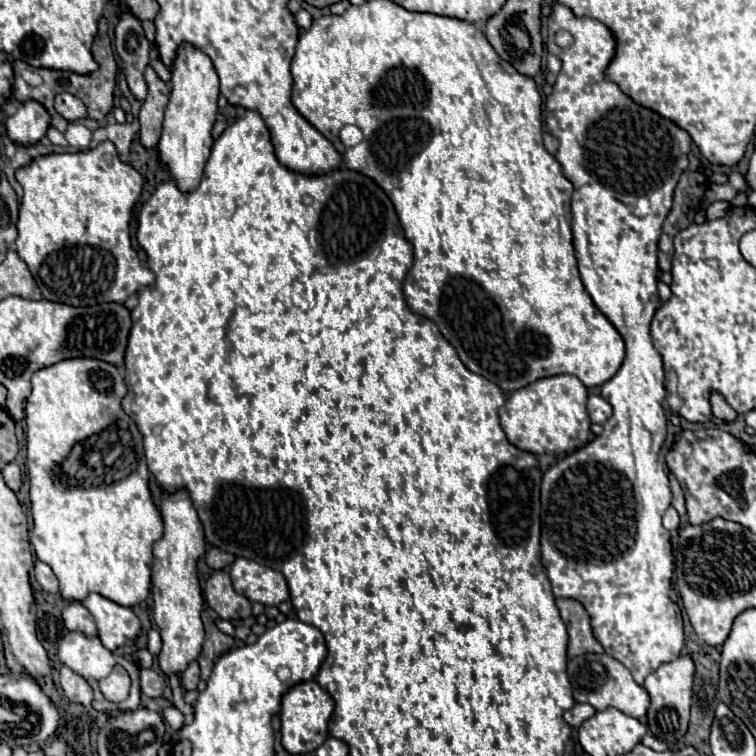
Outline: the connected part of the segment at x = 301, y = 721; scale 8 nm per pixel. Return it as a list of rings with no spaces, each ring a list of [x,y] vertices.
[[[307,681],[307,683],[297,683],[283,695],[283,705],[281,705],[281,745],[287,753],[291,755],[305,755],[309,751],[315,751],[329,735],[329,717],[333,715],[333,699],[331,695],[319,687],[317,681]]]

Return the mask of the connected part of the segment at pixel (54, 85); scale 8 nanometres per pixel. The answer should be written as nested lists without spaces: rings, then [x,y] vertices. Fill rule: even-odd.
[[[101,19],[99,21],[99,33],[95,37],[95,43],[93,43],[93,57],[95,61],[99,63],[99,69],[95,73],[89,73],[89,75],[77,75],[77,73],[63,73],[63,71],[53,71],[53,69],[31,69],[27,63],[21,63],[21,61],[15,61],[13,63],[13,69],[15,69],[15,83],[13,83],[13,89],[11,89],[11,95],[7,97],[7,101],[19,101],[19,103],[25,103],[25,101],[39,101],[47,113],[51,115],[51,127],[59,129],[61,133],[65,133],[69,121],[63,119],[55,109],[53,109],[53,99],[57,93],[71,93],[71,95],[85,95],[85,105],[87,105],[87,111],[89,111],[89,117],[103,123],[105,121],[105,115],[113,109],[113,89],[115,89],[115,79],[117,79],[117,61],[115,61],[115,53],[111,49],[111,39],[107,35],[107,19]],[[21,69],[31,69],[35,73],[39,73],[43,77],[43,83],[39,87],[29,87],[23,79],[21,79]]]

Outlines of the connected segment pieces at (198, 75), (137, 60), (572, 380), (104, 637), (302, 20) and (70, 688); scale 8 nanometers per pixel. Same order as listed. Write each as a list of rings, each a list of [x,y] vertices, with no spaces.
[[[189,43],[179,45],[177,57],[173,59],[171,67],[171,99],[165,109],[159,155],[161,161],[169,167],[179,189],[185,193],[197,187],[203,169],[209,161],[213,147],[211,129],[217,115],[217,99],[219,99],[219,79],[209,55],[197,49],[195,45]]]
[[[125,11],[115,27],[115,51],[123,59],[129,87],[139,101],[143,101],[147,95],[143,75],[149,65],[149,47],[151,43],[145,37],[141,21],[131,11]]]
[[[555,375],[539,379],[519,391],[509,393],[505,405],[499,409],[501,427],[507,439],[529,453],[565,455],[581,449],[589,439],[589,415],[585,409],[587,389],[575,375]]]
[[[89,593],[81,605],[95,617],[99,639],[107,649],[117,649],[137,639],[141,623],[129,607],[117,605],[99,593]]]
[[[301,9],[295,14],[295,21],[297,23],[297,26],[299,27],[299,35],[302,35],[309,29],[313,19],[306,10]]]
[[[63,665],[61,671],[59,671],[59,681],[61,681],[65,697],[71,703],[81,703],[85,707],[91,705],[91,701],[93,701],[93,689],[89,687],[89,683],[81,675],[77,675],[73,669],[69,669],[69,667]]]

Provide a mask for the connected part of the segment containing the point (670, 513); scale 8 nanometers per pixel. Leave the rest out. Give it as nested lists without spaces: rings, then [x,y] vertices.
[[[668,507],[662,517],[663,526],[669,530],[678,530],[680,524],[680,516],[678,512],[672,507]]]

